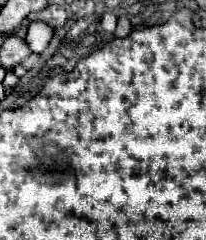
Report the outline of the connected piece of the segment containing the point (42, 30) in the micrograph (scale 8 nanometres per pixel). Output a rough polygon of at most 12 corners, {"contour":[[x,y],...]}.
{"contour":[[46,22],[28,26],[26,42],[34,54],[42,54],[54,36]]}

